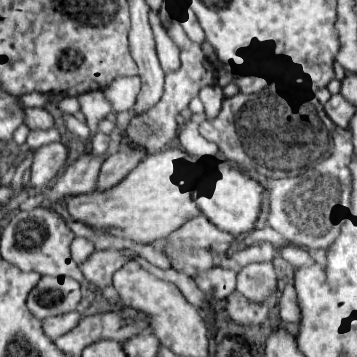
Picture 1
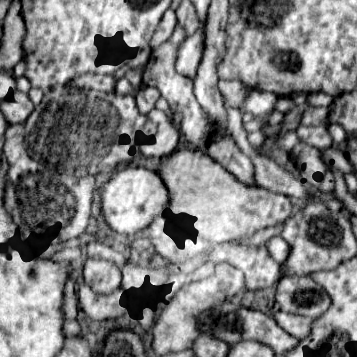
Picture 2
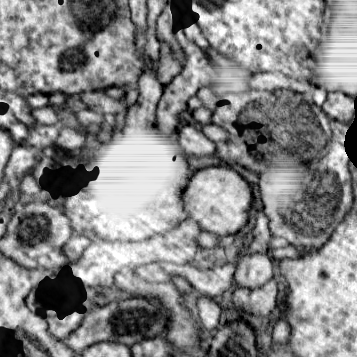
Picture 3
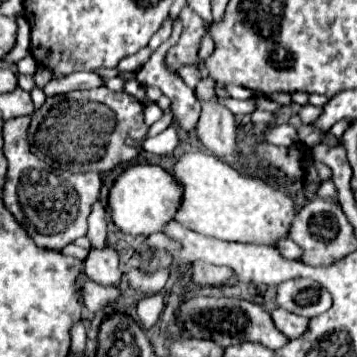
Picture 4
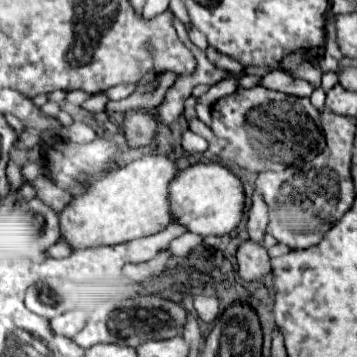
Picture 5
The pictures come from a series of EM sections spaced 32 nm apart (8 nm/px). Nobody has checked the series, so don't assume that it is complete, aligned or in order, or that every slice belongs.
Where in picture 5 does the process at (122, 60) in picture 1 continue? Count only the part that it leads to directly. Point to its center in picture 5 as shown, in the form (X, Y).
(39, 38)

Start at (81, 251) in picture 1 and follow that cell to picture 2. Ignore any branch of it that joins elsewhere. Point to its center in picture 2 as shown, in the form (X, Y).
(278, 247)

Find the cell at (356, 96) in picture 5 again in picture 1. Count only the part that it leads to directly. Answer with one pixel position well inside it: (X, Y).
(338, 110)

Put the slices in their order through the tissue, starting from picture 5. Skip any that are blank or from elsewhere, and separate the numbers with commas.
5, 4, 3, 2, 1

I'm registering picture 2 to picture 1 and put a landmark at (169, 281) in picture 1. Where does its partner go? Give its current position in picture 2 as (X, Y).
(187, 281)

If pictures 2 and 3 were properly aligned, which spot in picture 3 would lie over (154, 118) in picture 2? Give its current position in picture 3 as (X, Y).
(202, 118)

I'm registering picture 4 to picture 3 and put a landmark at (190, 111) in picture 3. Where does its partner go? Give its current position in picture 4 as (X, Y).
(166, 111)

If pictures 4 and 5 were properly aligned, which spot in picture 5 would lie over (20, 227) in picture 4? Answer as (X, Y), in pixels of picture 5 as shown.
(336, 227)

